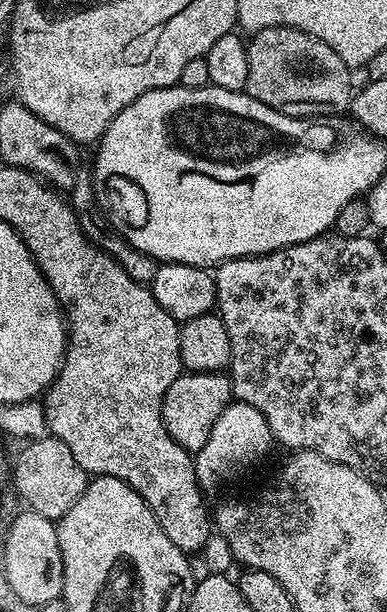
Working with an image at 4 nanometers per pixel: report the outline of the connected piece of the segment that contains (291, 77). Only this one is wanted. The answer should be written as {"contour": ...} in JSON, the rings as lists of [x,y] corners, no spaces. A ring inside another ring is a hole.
{"contour":[[[270,27],[251,34],[247,47],[250,75],[246,75],[246,91],[258,103],[266,103],[266,107],[282,111],[282,115],[309,119],[349,112],[354,96],[350,67],[322,39],[294,27]]]}

